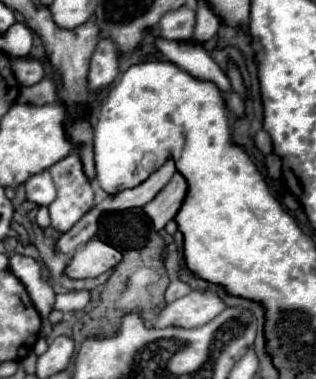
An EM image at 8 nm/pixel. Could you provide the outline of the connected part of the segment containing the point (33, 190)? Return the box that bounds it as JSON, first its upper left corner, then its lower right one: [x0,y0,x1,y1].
[24,171,56,205]

